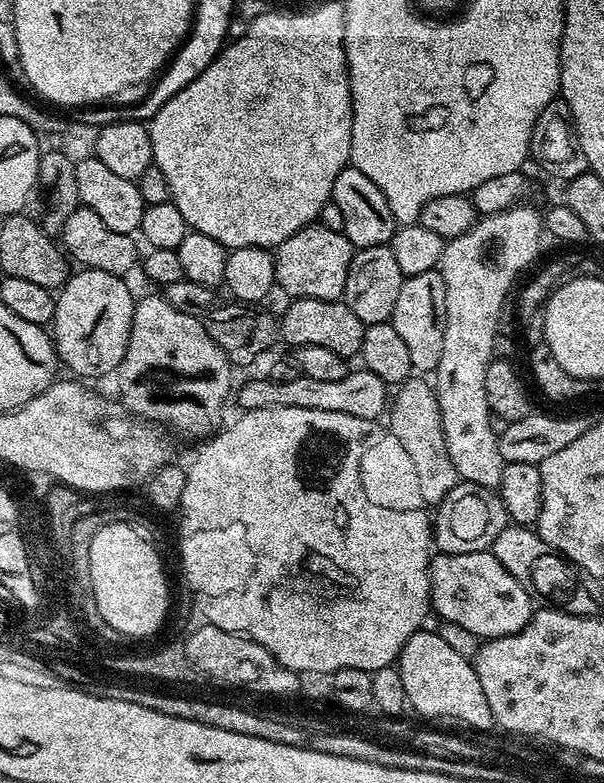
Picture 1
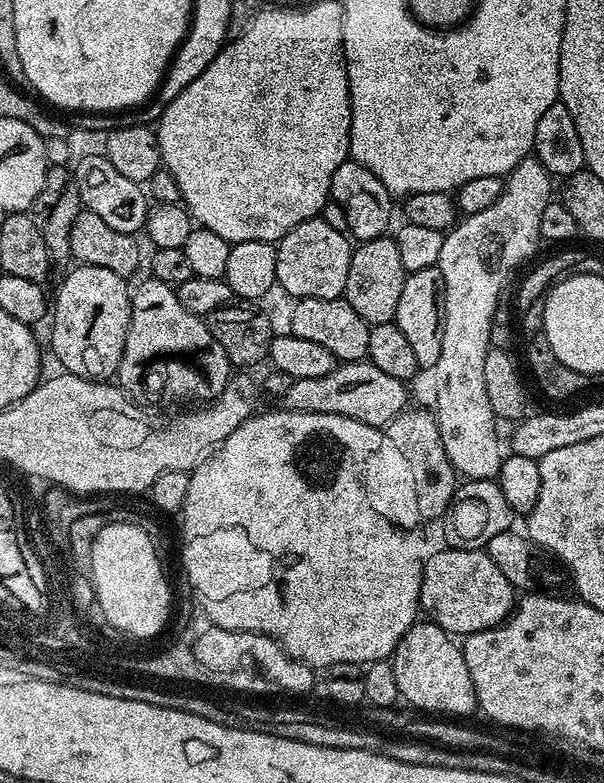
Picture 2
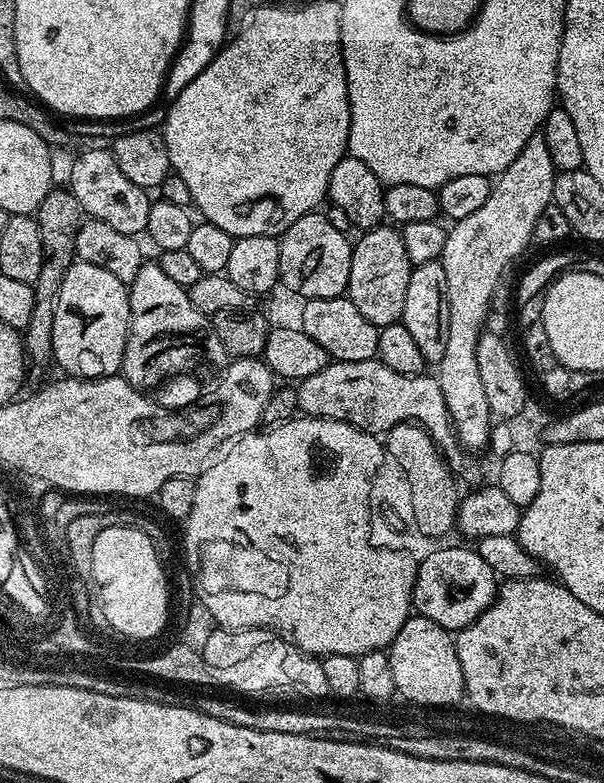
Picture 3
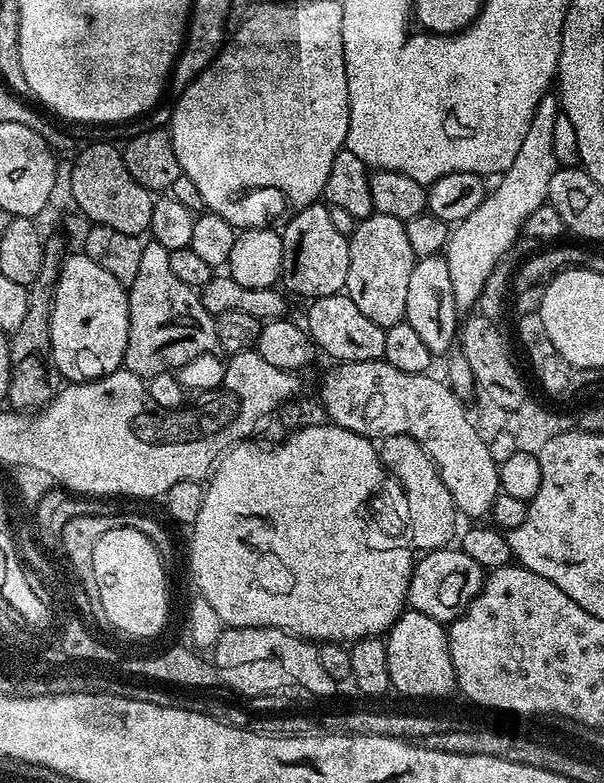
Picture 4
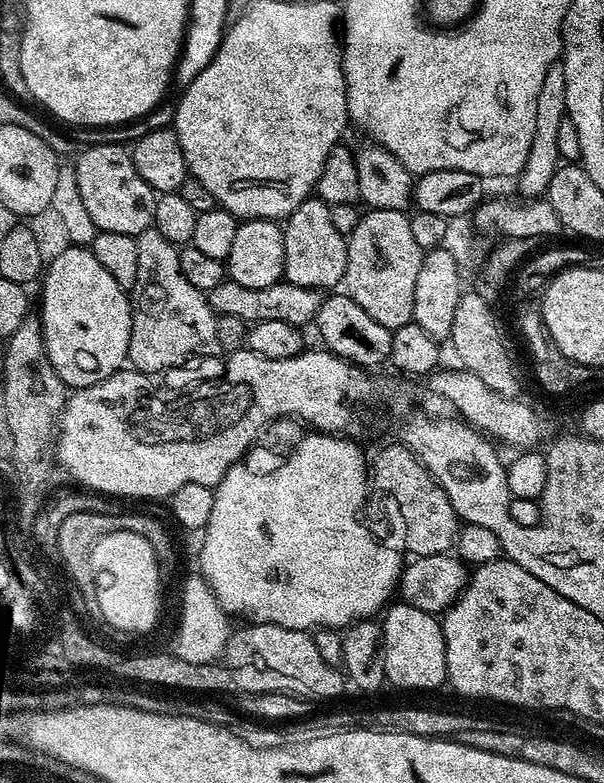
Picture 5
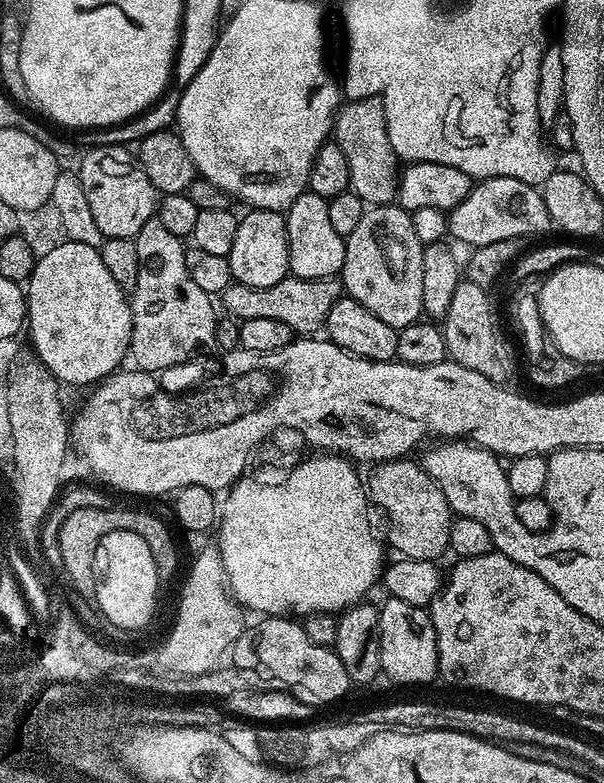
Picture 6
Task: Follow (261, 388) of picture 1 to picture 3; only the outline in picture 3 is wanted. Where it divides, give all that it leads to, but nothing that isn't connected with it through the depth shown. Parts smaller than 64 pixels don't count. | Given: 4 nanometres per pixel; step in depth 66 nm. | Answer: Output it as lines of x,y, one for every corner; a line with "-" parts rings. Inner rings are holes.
378,358
366,362
337,360
318,370
318,374
310,374
310,378
299,381
295,389
297,406
303,415
341,420
373,434
386,434
396,424
415,422
432,435
433,442
443,452
453,473
461,474
472,464
468,457
471,455
456,439
450,410
446,410
446,398
442,398
435,375
403,376
398,374
398,370
390,370
390,366

